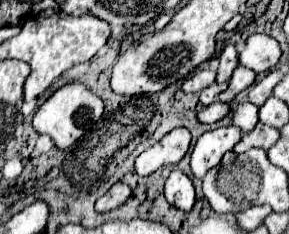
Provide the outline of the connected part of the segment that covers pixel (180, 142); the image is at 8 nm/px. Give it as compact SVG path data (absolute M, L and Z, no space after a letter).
M186 127L174 129L168 135L164 135L156 145L148 147L140 157L136 159L136 173L146 177L152 175L162 165L174 165L178 163L190 147L190 131Z

